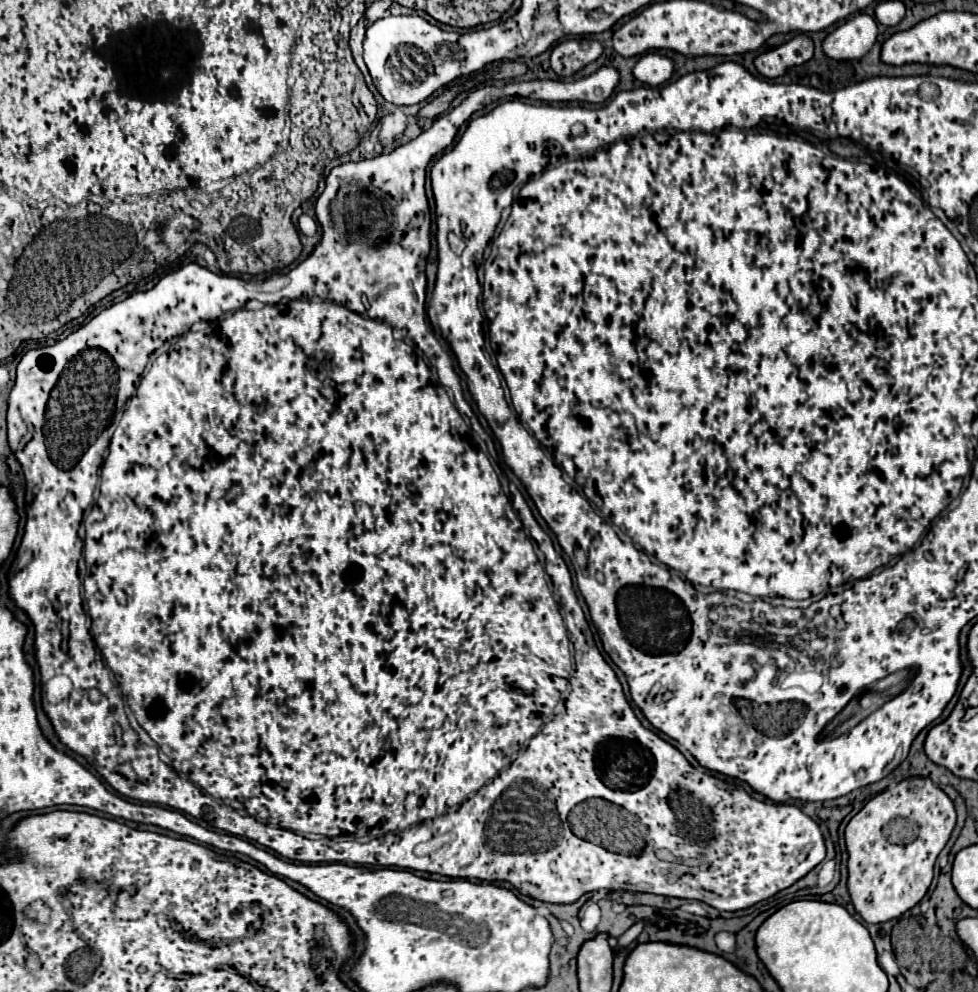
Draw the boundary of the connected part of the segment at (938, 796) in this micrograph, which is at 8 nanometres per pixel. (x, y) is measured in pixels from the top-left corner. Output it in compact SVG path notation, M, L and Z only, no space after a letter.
M929 778L921 780L915 788L909 788L909 780L887 788L851 818L845 830L849 852L847 886L853 906L865 922L881 924L899 918L921 902L931 886L935 860L951 838L955 824L953 800Z

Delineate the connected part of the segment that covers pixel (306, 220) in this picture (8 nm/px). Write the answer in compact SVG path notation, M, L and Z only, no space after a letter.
M301 214L299 216L299 232L305 234L305 236L313 236L317 232L315 220L311 216L307 216L307 214Z

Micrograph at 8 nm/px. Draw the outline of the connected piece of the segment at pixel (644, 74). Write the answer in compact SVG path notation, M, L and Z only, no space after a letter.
M651 52L651 54L643 54L637 60L633 74L639 82L645 82L649 86L659 86L671 78L673 70L675 70L675 62L671 58Z

